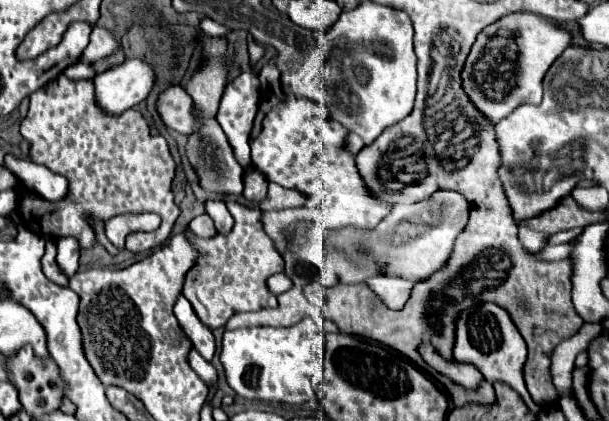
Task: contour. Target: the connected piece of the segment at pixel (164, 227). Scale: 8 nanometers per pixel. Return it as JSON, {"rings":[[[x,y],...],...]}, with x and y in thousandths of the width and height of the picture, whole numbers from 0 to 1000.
{"rings":[[[107,176],[94,181],[94,190],[74,200],[51,223],[51,252],[44,280],[34,290],[38,328],[51,333],[51,375],[61,390],[77,394],[84,409],[94,409],[113,428],[113,470],[103,480],[80,480],[61,461],[31,461],[31,508],[44,527],[44,537],[64,556],[84,556],[87,565],[123,561],[133,575],[133,589],[146,589],[156,580],[156,556],[140,527],[140,508],[149,508],[166,523],[179,523],[182,513],[205,504],[255,504],[264,513],[264,537],[255,551],[228,551],[209,565],[209,594],[238,599],[245,589],[258,589],[268,580],[281,542],[296,511],[297,499],[284,475],[284,423],[287,423],[287,380],[281,371],[278,342],[268,323],[251,328],[241,285],[228,261],[205,261],[199,276],[176,276],[159,257],[159,238],[153,228],[153,190],[113,190]]]}

